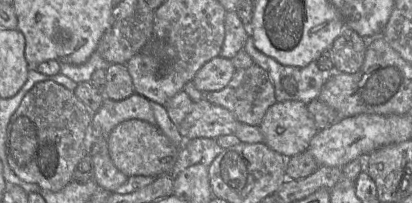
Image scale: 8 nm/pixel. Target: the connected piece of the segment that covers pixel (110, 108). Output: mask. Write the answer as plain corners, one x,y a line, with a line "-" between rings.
136,92
120,101
105,98
101,107
92,116
86,134
87,152
90,154
90,144
104,146
106,152
109,152
110,133
118,124
129,119
139,119
156,125
151,102

